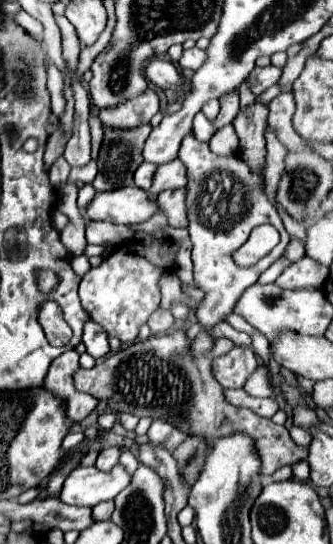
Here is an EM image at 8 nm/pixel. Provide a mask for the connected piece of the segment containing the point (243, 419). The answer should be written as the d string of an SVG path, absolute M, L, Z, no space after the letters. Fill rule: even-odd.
M177 329L167 335L155 335L155 337L151 335L145 341L133 343L131 347L105 357L101 363L97 363L91 369L79 367L73 375L73 385L77 391L89 393L99 401L107 403L107 407L115 413L127 411L139 419L141 417L149 417L153 421L161 419L187 435L203 437L205 449L199 449L197 455L181 467L181 479L189 487L199 477L199 471L207 455L207 447L215 439L233 435L237 431L253 439L255 453L261 461L261 475L273 475L279 467L293 465L307 457L307 449L297 447L291 441L285 425L277 425L271 419L251 413L249 409L241 409L227 403L223 395L223 387L213 377L211 361L221 355L227 355L235 347L233 341L226 338L216 339L213 349L201 357L191 355L191 345L193 345L193 339L187 337L185 329Z

